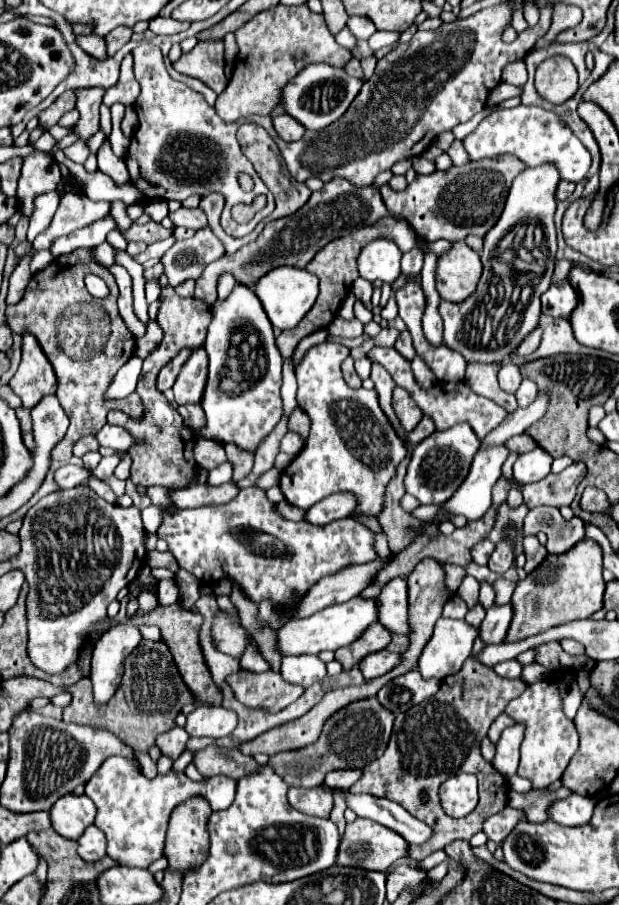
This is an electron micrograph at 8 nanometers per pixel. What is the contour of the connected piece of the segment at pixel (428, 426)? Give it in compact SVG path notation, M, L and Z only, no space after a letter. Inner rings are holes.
M424 416L424 418L420 420L420 424L418 424L410 434L408 434L408 440L410 440L410 444L412 444L412 446L416 446L420 440L428 438L434 430L436 430L434 422L432 422L428 416Z

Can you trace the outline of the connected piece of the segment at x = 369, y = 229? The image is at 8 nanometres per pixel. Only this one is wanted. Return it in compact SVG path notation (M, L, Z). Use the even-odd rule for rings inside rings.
M388 216L385 217L384 220L378 220L378 222L372 224L372 226L366 226L366 228L362 228L362 230L356 230L356 232L352 232L352 234L350 233L348 236L338 238L338 240L332 240L328 246L324 246L324 248L312 258L312 262L306 266L306 270L308 270L310 274L318 276L318 280L320 280L320 296L318 296L316 304L312 306L312 310L308 312L308 316L304 316L304 320L302 320L296 328L292 328L292 332L282 332L282 334L278 334L276 346L278 346L280 354L282 354L282 358L292 356L292 350L296 348L296 344L298 344L304 336L308 336L308 334L312 334L312 332L324 328L326 324L330 324L330 322L336 318L336 312L338 312L338 308L340 308L340 300L344 300L344 294L350 290L352 282L358 278L356 260L358 260L362 248L364 248L366 244L370 244L370 240L382 238L382 236L384 236L384 230L385 237L393 240L402 253L406 253L416 246L416 232L412 232L412 228L408 222L406 222L406 220L396 220L396 218Z

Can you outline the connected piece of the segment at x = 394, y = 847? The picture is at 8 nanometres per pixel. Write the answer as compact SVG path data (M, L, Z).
M356 820L352 824L346 824L344 836L340 840L336 864L386 872L392 866L392 862L396 862L398 858L404 858L406 852L408 852L408 842L404 842L404 838L400 834L396 834L372 820Z

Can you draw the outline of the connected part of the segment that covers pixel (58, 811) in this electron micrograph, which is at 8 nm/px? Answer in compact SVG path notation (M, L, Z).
M66 794L50 808L48 814L52 820L52 828L60 836L68 840L78 840L80 832L84 832L84 828L94 824L96 808L86 794L82 796Z

